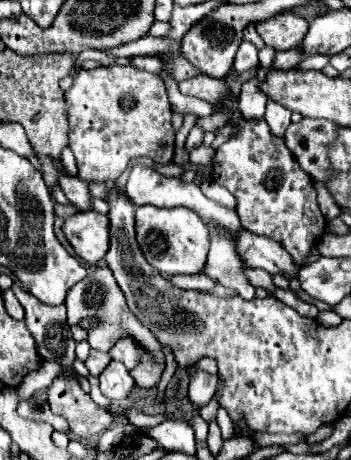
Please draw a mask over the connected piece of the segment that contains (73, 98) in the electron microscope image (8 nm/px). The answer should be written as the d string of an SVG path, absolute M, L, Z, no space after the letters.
M112 65L80 71L74 77L72 87L64 91L64 101L68 117L68 143L78 163L78 179L86 183L114 183L134 157L150 157L160 165L172 163L176 135L172 127L172 109L164 81L156 73L148 73L134 65Z

